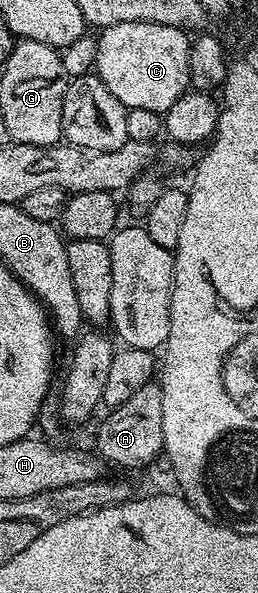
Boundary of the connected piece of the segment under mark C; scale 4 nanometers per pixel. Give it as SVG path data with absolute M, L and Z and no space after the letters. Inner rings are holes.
M133 21L116 23L97 34L98 50L94 69L98 78L127 109L145 107L165 114L190 89L188 55L191 38L187 30L171 25Z

